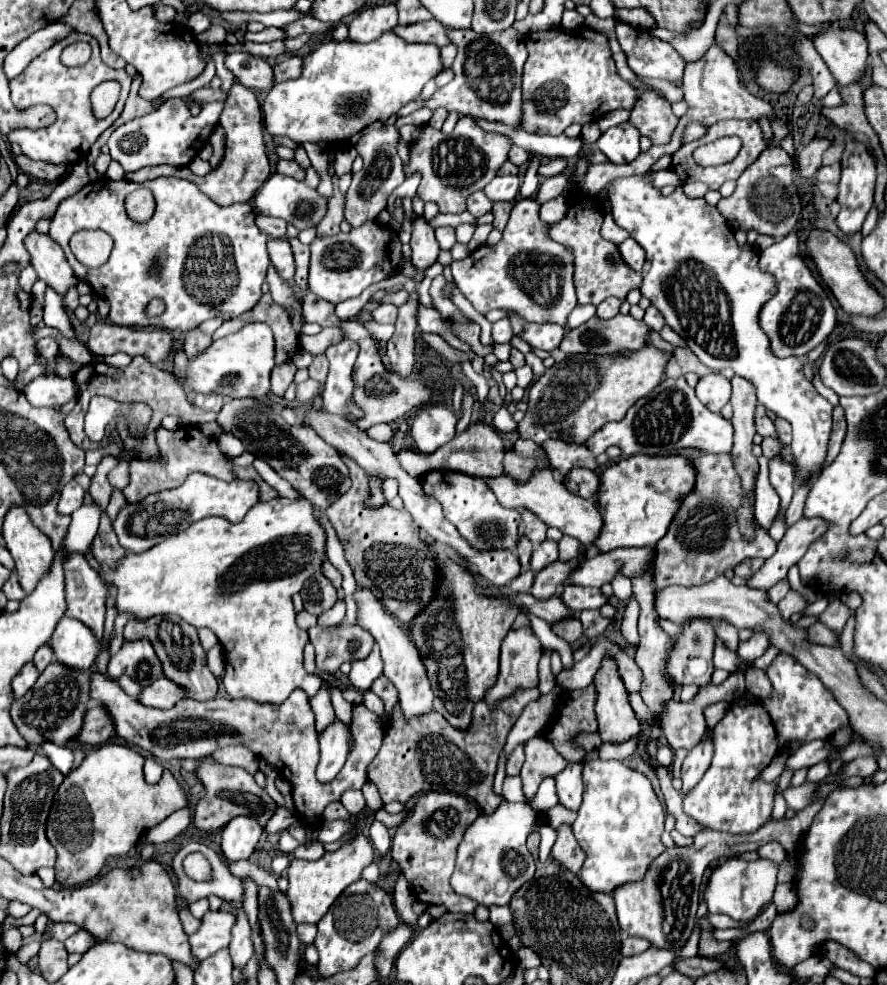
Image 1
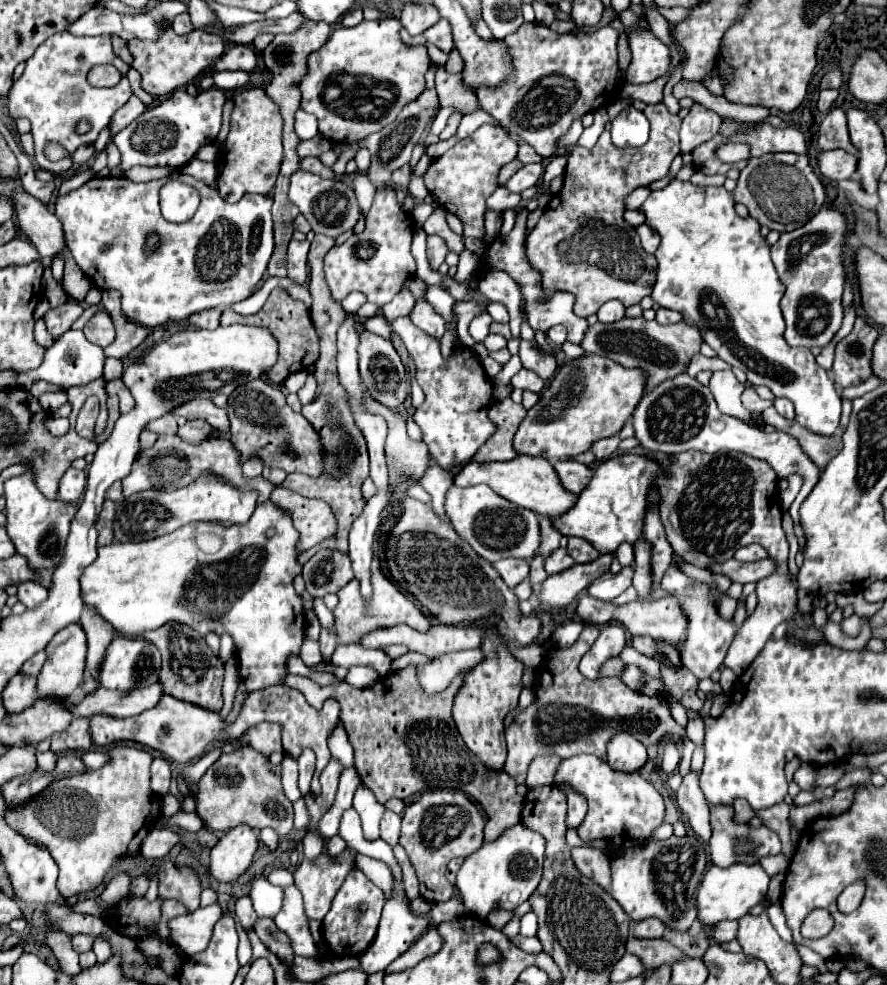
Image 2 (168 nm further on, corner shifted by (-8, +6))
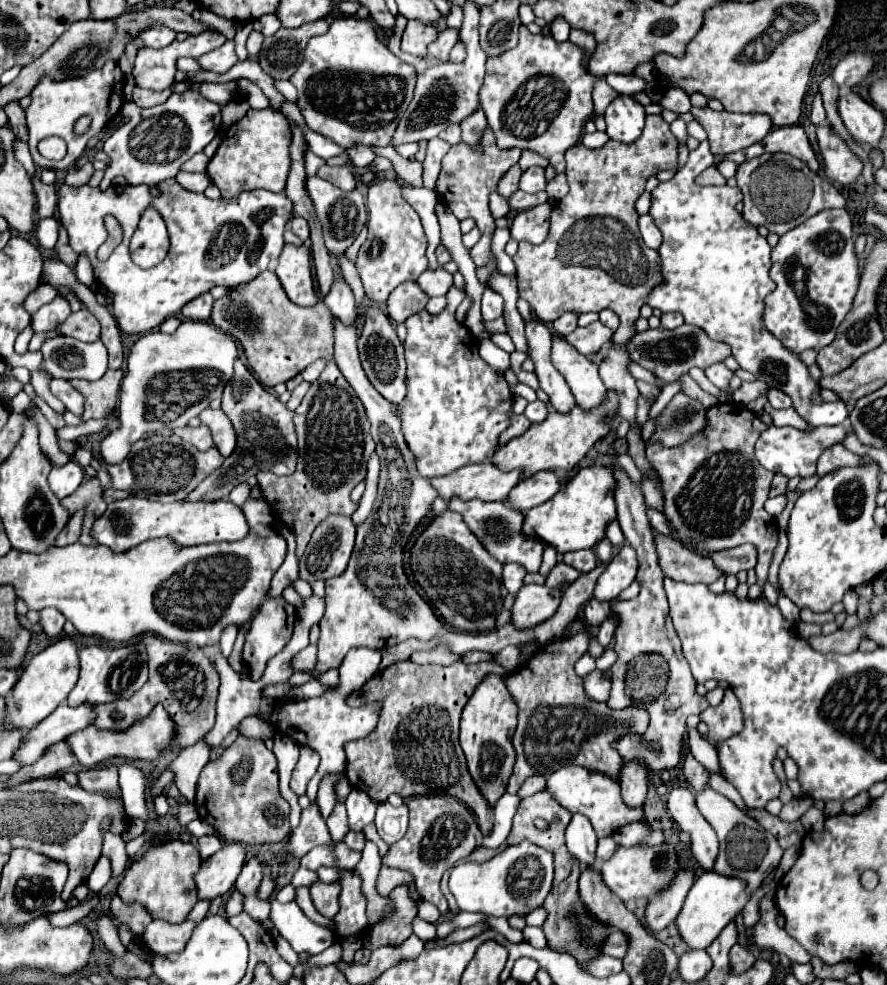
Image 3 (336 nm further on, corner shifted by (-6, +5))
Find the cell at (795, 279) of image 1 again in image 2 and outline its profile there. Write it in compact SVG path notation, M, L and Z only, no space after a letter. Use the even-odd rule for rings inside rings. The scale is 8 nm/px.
M829 207L815 213L803 227L783 233L771 247L771 259L787 291L781 299L785 319L785 341L791 347L825 347L841 327L841 295L845 273L841 247L845 237L845 217Z

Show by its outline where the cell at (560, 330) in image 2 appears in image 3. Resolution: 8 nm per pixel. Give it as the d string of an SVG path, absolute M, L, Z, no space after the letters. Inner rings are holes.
M561 314L561 318L557 318L557 322L553 322L553 330L561 336L571 334L577 328L577 314Z

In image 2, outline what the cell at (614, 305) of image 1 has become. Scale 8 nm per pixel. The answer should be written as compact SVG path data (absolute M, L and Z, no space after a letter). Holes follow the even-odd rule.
M611 299L611 301L607 301L603 307L599 307L597 317L599 317L599 321L603 321L603 323L619 321L619 319L625 317L625 305L623 305L619 299Z

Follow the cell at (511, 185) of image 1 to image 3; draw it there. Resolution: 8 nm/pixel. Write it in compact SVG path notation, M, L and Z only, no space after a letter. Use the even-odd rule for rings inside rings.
M533 166L533 168L529 168L529 170L523 172L521 184L519 184L519 188L523 192L529 192L529 194L541 192L541 190L545 190L545 186L547 186L547 178L545 178L545 170L543 168Z

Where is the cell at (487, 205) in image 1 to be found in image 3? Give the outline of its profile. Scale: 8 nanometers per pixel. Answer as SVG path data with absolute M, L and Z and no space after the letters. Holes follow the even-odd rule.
M517 190L511 198L509 198L509 206L515 208L515 210L529 210L537 204L543 204L548 201L548 196L545 191L541 191L537 194L525 194L523 190Z

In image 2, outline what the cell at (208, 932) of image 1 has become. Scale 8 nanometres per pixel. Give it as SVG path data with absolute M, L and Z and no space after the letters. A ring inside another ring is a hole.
M213 903L205 909L197 909L195 913L175 917L169 921L171 941L185 953L195 955L207 949L207 941L211 941L211 929L215 921L223 917L223 909L219 903Z

